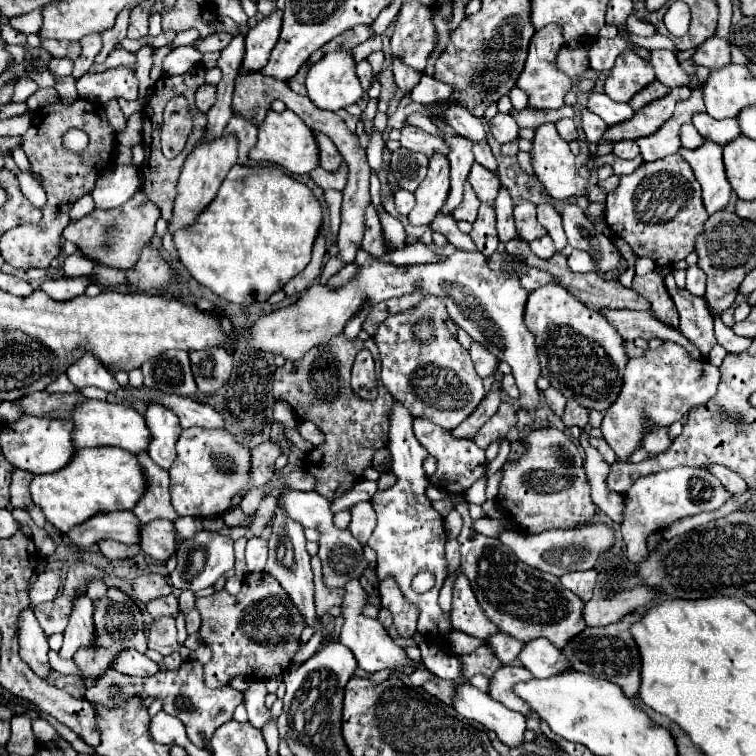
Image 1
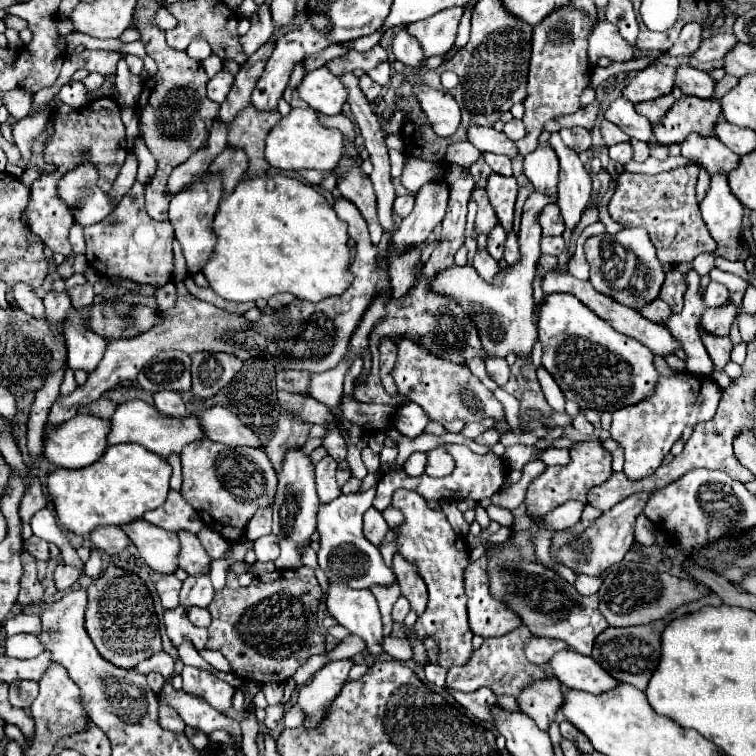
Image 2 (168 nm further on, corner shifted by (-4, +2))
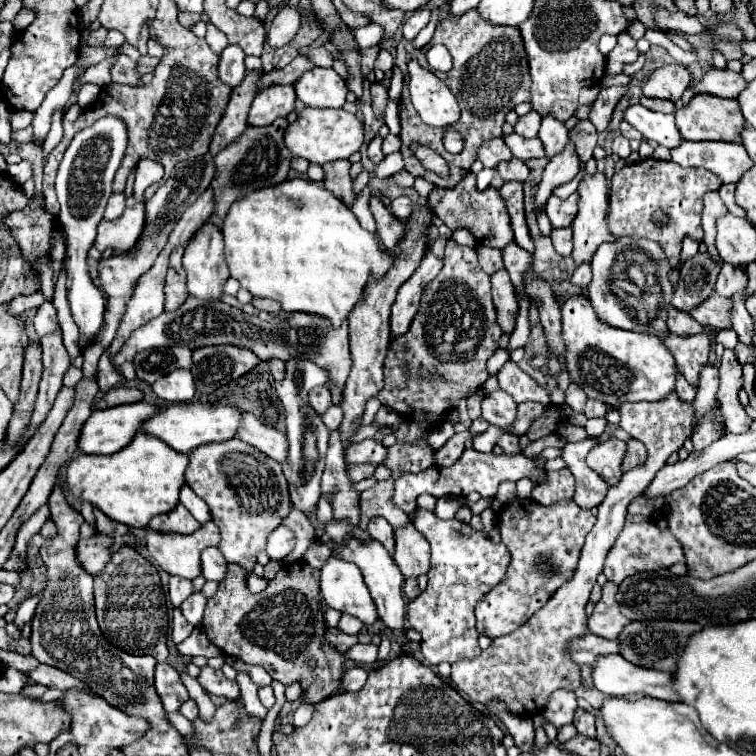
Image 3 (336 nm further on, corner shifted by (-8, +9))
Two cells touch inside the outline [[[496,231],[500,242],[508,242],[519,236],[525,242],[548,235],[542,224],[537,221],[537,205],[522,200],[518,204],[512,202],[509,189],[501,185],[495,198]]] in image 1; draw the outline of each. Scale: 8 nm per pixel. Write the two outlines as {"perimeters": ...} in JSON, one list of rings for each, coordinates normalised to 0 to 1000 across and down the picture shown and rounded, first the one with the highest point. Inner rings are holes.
{"perimeters":[[[[663,245],[655,262],[656,306],[661,320],[672,320],[685,312],[679,290],[679,271],[673,250]]],[[[696,265],[679,271],[679,290],[684,310],[698,321],[725,311],[717,296],[710,292],[709,279],[710,271]]]]}

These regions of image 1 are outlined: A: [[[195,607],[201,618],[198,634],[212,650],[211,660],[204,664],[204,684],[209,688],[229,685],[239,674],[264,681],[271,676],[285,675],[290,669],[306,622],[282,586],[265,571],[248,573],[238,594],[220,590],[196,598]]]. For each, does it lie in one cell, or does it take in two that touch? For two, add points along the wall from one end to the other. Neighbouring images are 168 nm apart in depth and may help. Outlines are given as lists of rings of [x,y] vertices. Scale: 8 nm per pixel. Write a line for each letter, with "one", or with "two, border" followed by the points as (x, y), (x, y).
A: one

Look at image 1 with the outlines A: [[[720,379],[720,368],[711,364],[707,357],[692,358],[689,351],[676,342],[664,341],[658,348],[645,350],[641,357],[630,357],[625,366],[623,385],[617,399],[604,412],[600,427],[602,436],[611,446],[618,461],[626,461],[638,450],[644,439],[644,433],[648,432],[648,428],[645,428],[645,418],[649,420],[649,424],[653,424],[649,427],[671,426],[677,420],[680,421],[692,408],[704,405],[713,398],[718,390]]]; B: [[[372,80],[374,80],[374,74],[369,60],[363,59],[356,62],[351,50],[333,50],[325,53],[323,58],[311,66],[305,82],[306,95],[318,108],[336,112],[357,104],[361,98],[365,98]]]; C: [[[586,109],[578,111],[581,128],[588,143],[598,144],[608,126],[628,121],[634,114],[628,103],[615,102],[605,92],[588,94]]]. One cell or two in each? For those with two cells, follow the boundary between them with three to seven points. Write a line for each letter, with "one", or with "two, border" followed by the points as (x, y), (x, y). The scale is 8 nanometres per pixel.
A: one
B: two, border (358, 62), (356, 64), (356, 75), (364, 93)
C: two, border (586, 109), (588, 108), (593, 111), (608, 125)

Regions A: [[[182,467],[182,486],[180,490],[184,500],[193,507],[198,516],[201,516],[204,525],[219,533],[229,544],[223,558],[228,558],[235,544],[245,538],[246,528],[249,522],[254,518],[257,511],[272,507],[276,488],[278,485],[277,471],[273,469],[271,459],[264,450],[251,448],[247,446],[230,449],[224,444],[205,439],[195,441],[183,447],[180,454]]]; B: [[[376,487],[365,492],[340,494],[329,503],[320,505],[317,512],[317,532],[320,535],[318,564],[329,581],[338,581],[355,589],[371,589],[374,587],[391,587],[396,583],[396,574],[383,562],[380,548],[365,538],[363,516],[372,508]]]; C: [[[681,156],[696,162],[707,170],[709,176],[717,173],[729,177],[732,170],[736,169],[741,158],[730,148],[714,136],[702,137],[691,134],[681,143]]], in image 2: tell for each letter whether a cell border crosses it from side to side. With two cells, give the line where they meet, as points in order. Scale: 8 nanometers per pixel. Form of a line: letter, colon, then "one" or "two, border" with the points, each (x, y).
A: one
B: one
C: one

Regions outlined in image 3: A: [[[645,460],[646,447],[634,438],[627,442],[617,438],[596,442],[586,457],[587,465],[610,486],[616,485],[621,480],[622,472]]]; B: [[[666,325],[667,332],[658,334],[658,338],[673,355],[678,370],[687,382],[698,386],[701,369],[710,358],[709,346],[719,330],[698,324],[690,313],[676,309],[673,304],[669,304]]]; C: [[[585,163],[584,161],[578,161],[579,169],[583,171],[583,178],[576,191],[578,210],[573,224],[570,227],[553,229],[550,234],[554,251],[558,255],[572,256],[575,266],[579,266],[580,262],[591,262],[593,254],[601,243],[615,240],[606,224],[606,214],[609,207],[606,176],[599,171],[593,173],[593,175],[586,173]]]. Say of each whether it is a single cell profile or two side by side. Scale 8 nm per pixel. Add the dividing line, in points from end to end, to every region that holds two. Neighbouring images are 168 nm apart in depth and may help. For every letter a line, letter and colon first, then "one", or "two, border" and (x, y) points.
A: two, border (626, 442), (625, 453), (620, 465), (622, 471)
B: two, border (704, 326), (700, 332), (688, 335), (681, 335), (667, 330)
C: two, border (570, 226), (573, 246), (572, 255)

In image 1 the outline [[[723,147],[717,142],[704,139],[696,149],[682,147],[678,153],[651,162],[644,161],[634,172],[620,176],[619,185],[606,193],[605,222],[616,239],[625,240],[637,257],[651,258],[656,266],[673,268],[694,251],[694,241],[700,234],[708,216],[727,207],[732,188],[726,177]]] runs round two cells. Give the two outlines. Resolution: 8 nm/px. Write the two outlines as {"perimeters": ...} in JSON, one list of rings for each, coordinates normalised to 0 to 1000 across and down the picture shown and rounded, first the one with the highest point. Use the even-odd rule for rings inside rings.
{"perimeters":[[[[935,184],[921,197],[902,194],[897,200],[914,220],[919,237],[927,245],[929,267],[938,284],[958,278],[968,259],[955,202],[954,192]]],[[[892,202],[861,214],[852,213],[839,228],[820,233],[819,245],[802,255],[800,294],[815,316],[827,317],[843,340],[861,341],[868,352],[890,354],[918,332],[918,319],[939,286],[929,267],[929,250],[919,230],[901,204]]]]}

